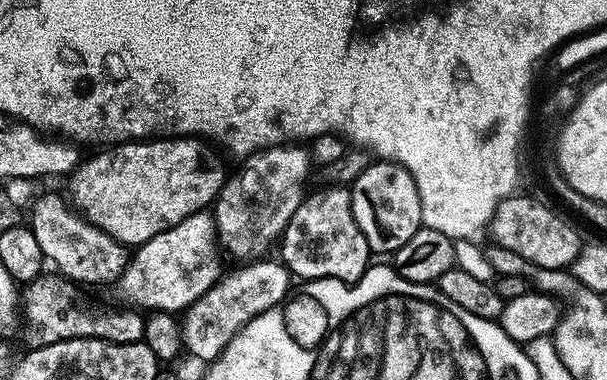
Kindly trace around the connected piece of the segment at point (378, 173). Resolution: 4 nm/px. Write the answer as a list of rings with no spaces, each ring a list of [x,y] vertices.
[[[376,159],[364,172],[350,184],[353,218],[365,234],[367,245],[372,253],[387,252],[394,254],[398,248],[405,246],[413,234],[423,227],[421,218],[421,200],[417,194],[417,186],[400,164],[392,164],[389,160]]]

